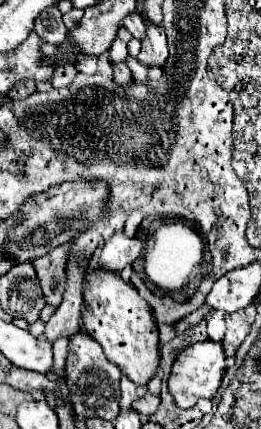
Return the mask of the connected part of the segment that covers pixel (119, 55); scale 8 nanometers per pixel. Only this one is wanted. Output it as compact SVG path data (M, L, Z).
M121 26L119 28L119 34L117 34L115 42L113 42L113 46L109 48L109 60L113 64L127 60L127 44L129 44L129 40L131 40L129 30L125 30L125 26Z

